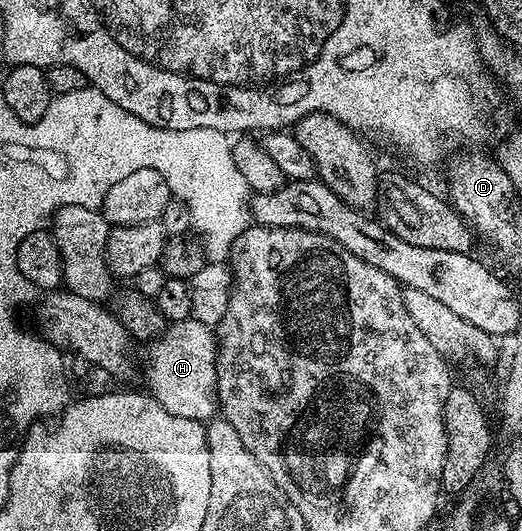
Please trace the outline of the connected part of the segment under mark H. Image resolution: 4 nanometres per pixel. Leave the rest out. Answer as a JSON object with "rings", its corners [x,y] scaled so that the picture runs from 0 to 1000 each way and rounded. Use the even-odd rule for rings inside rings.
{"rings":[[[366,601],[328,606],[314,625],[289,644],[284,665],[284,725],[287,746],[326,782],[372,789],[385,797],[412,787],[418,778],[414,751],[414,669],[418,644],[408,614]]]}

